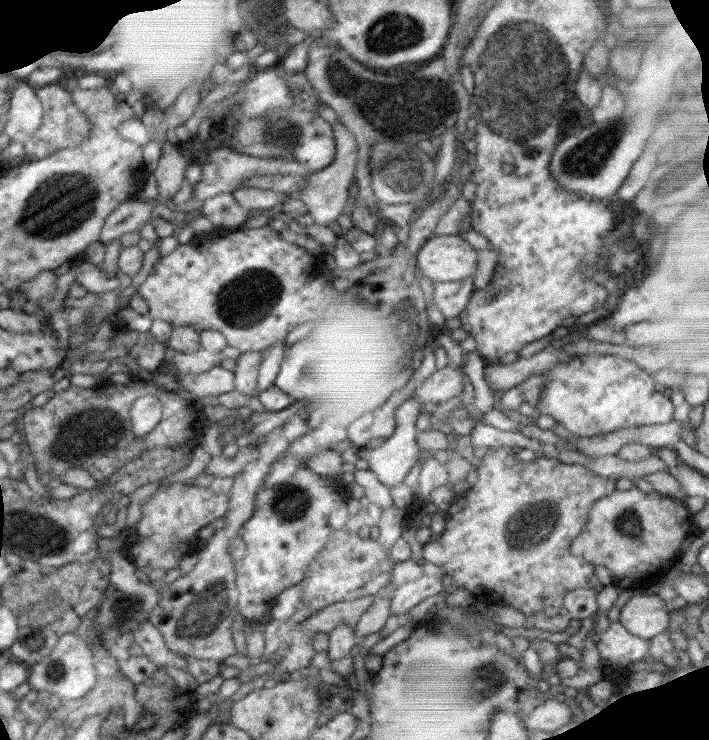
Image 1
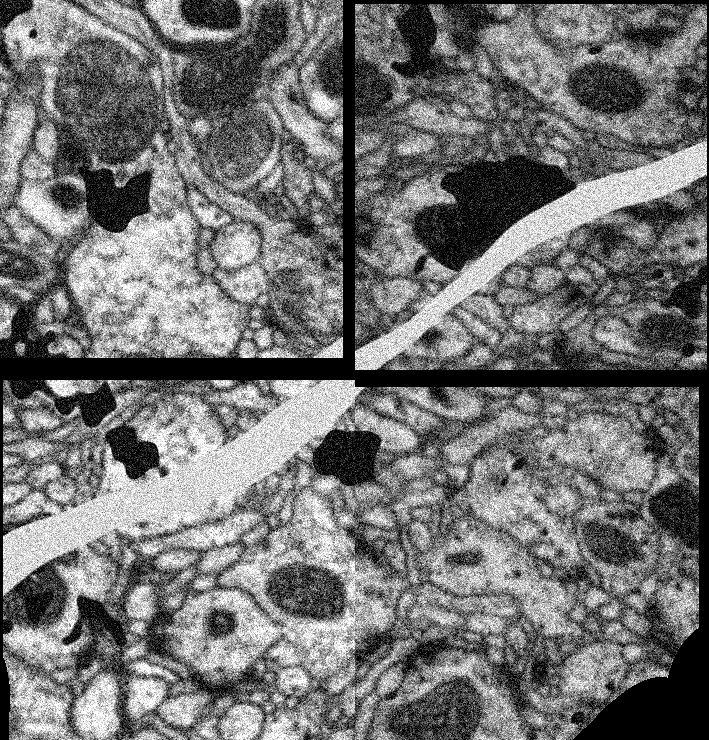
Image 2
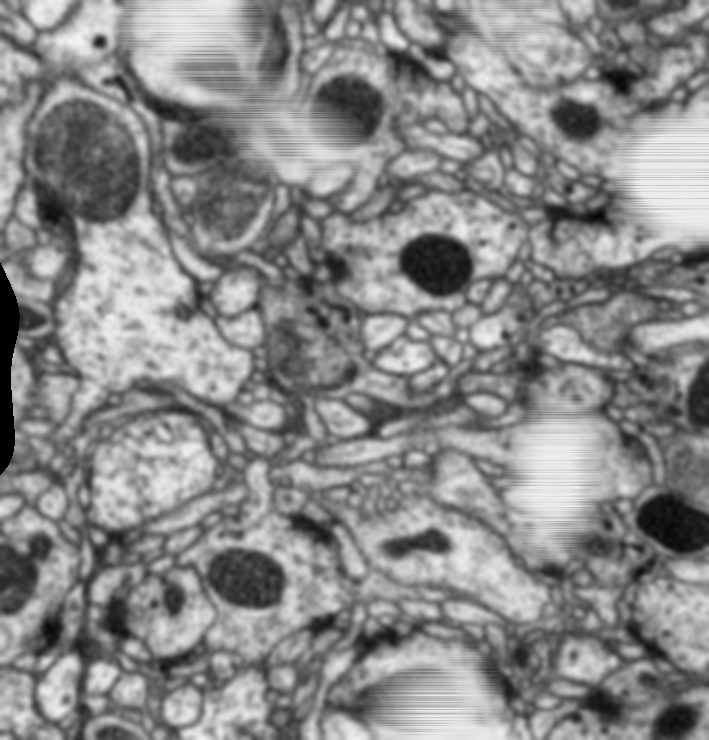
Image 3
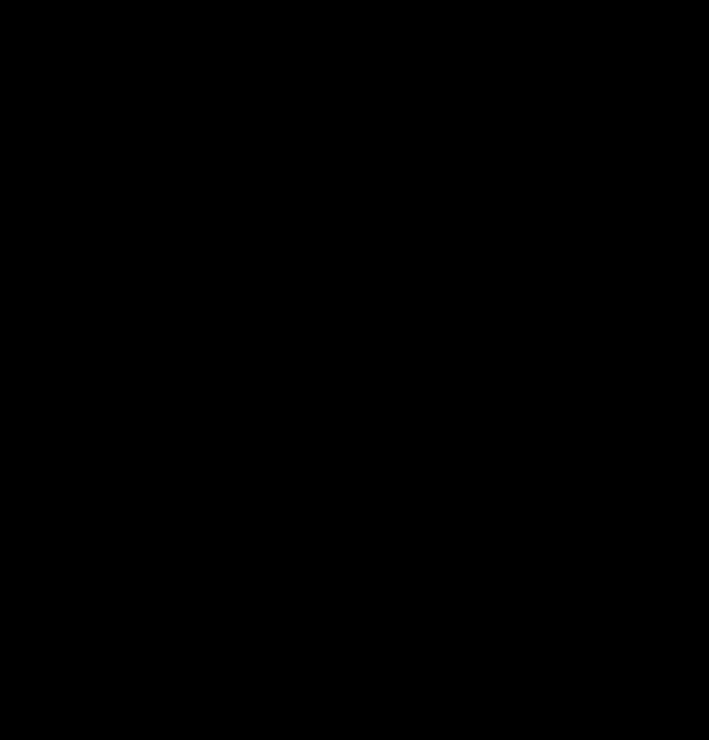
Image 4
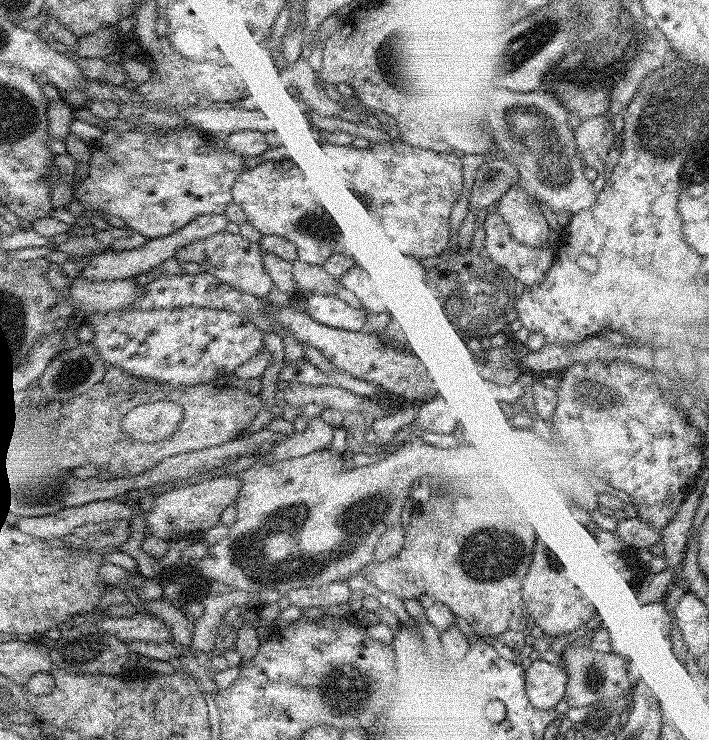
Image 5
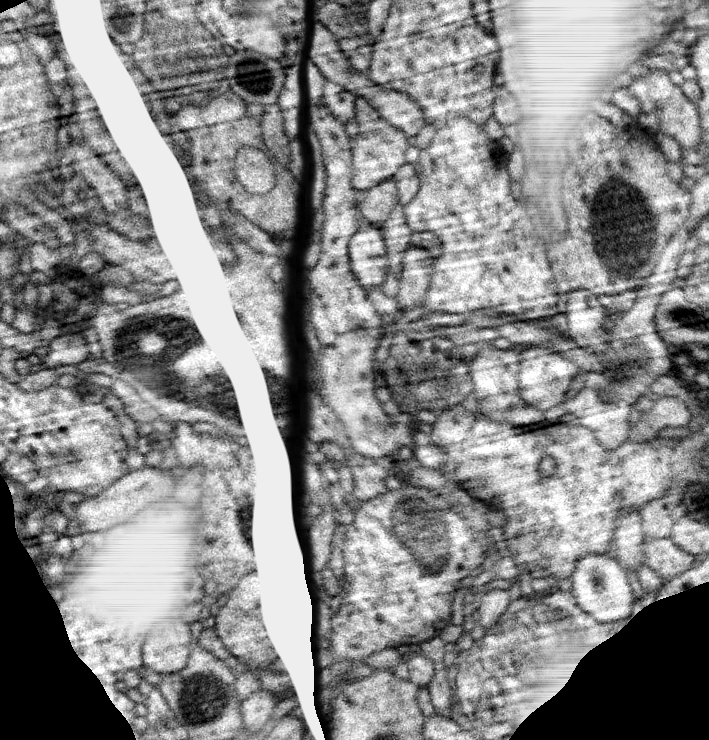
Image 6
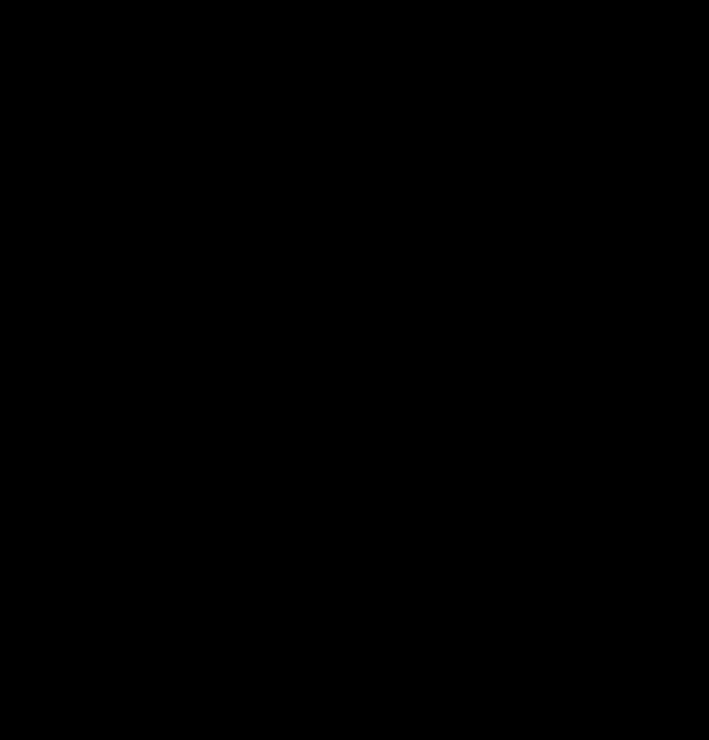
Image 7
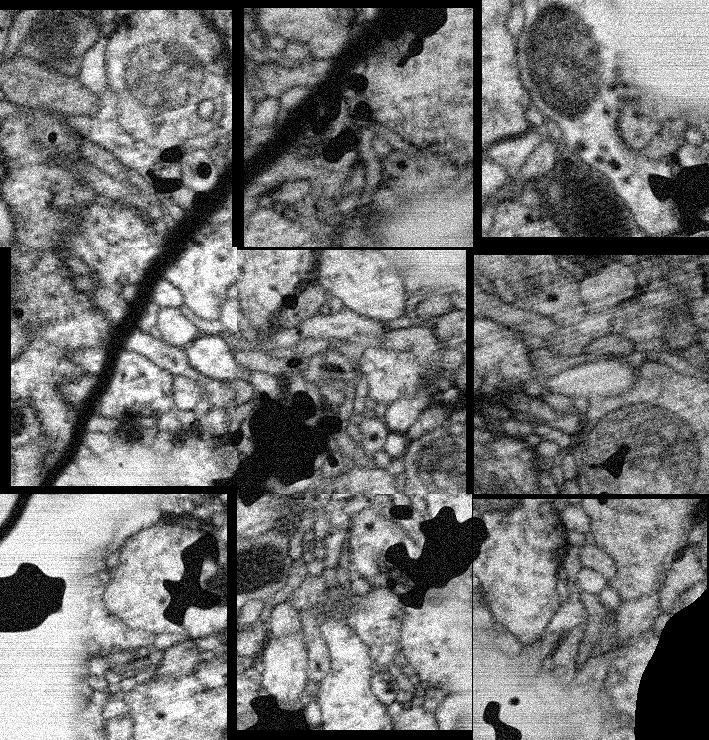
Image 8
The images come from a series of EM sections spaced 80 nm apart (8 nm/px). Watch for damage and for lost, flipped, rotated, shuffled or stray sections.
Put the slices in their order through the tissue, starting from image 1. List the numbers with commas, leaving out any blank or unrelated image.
1, 2, 3, 5, 6, 8

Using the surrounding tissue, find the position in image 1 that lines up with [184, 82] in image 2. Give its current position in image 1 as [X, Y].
[440, 96]

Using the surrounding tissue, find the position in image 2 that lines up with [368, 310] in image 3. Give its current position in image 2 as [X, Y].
[387, 274]

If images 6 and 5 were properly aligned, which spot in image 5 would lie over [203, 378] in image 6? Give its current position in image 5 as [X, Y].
[333, 531]

